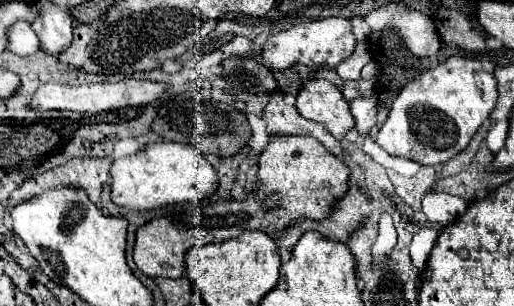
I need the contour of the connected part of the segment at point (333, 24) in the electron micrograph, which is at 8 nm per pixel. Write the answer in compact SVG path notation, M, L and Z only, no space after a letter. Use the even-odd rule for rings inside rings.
M329 17L323 21L313 21L313 23L305 23L305 25L295 25L289 31L281 31L277 35L271 35L265 43L265 49L261 53L263 63L267 67L275 67L275 69L287 69L293 63L303 63L311 69L319 69L319 67L329 67L335 69L343 57L351 55L351 49L355 49L355 37L351 33L351 23L349 19L343 17Z

